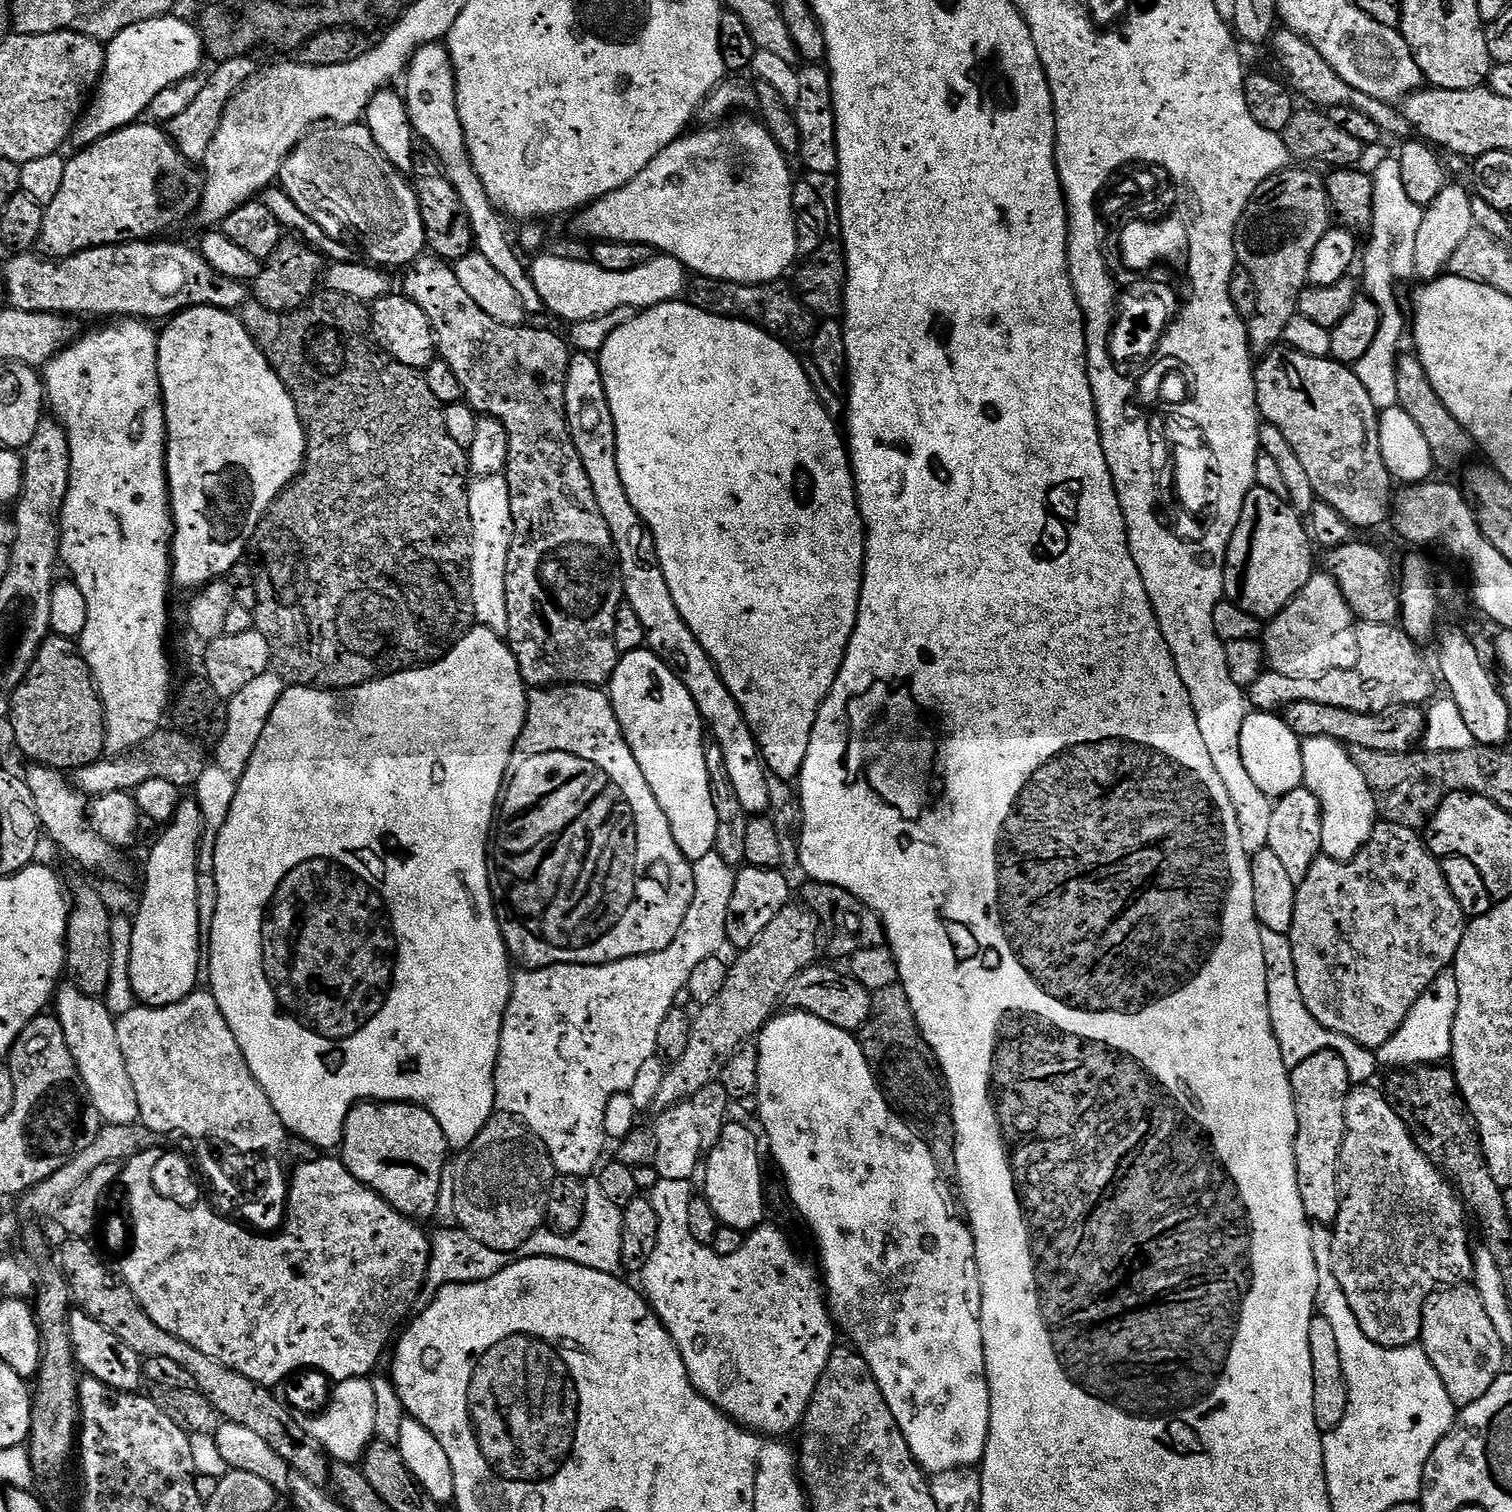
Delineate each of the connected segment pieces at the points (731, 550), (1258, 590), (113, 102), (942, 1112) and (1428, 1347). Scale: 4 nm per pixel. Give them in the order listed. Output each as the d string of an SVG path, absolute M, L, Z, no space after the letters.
M683 299L671 300L637 311L630 322L609 334L599 350L604 389L616 427L618 474L622 474L622 486L626 486L634 510L638 510L656 543L656 556L660 559L666 586L670 586L670 598L674 598L674 606L678 606L678 614L682 614L686 626L690 626L694 638L698 638L702 650L712 659L726 690L734 694L734 702L738 702L756 735L767 771L775 779L777 776L780 780L795 781L802 770L802 762L806 762L806 750L810 748L810 734L820 704L838 678L858 618L860 587L864 581L864 523L856 504L852 462L841 429L840 432L836 429L837 421L832 420L818 402L799 365L799 355L785 341L777 340L747 320L718 316L695 303L684 303Z
M1254 487L1246 494L1240 523L1252 541L1248 544L1248 569L1244 572L1244 589L1238 603L1246 614L1254 614L1254 618L1267 622L1304 589L1306 582L1310 582L1314 574L1314 544L1305 521L1287 499L1264 488Z
M176 14L143 20L124 28L122 34L107 41L104 75L94 89L94 99L72 130L71 147L76 150L89 148L101 136L109 136L127 124L137 123L147 113L155 96L179 80L197 75L201 71L200 63L205 60L204 43L200 41L197 25L179 20Z
M897 982L872 993L872 1013L858 1039L885 1096L915 1128L920 1140L926 1142L941 1181L955 1181L960 1174L958 1126L952 1117L950 1088L944 1082L933 1045L921 1033L903 984Z
M1468 1282L1441 1286L1428 1295L1418 1321L1418 1344L1438 1370L1438 1378L1442 1378L1457 1409L1478 1402L1506 1368L1504 1343L1486 1315L1478 1290Z

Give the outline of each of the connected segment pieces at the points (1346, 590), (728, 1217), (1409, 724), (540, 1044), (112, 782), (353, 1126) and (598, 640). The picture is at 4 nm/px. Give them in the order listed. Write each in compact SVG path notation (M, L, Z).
M1356 538L1349 539L1347 543L1335 545L1323 553L1324 568L1327 576L1332 578L1338 590L1342 592L1342 598L1346 600L1346 606L1350 606L1353 617L1360 624L1366 622L1378 622L1379 624L1396 624L1400 615L1400 597L1398 595L1398 580L1392 577L1392 564L1384 552L1379 552L1372 544L1363 544Z
M728 1122L722 1130L718 1144L707 1153L708 1165L703 1165L704 1199L714 1206L714 1214L725 1228L748 1234L765 1223L764 1172L760 1169L760 1144L744 1124Z
M1314 702L1292 703L1283 709L1284 721L1301 740L1310 737L1328 737L1351 749L1366 749L1367 752L1402 753L1407 755L1423 739L1425 711L1419 707L1393 709L1382 715L1356 714L1354 711L1323 706Z
M714 850L710 854L706 854L706 858L698 858L694 861L692 873L694 874L694 898L690 902L690 910L686 910L686 922L682 922L682 929L675 935L674 942L661 952L620 959L613 964L555 964L545 968L529 968L517 971L512 977L512 993L508 999L506 1014L502 1022L500 1049L498 1050L496 1077L494 1078L496 1107L505 1116L515 1116L524 1127L529 1128L544 1143L557 1173L561 1176L584 1178L587 1177L587 1172L593 1171L592 1173L595 1173L597 1171L598 1165L601 1163L600 1155L604 1152L604 1144L606 1145L604 1123L606 1122L606 1106L610 1102L610 1098L628 1092L630 1086L634 1086L635 1075L638 1074L639 1067L648 1062L649 1058L657 1055L659 1027L662 1026L662 1021L666 1018L669 1010L677 1005L679 991L688 986L691 971L706 958L717 955L721 951L719 948L728 944L726 914L730 906L730 898L734 898L734 882L736 881L733 865L722 862L722 858Z
M158 730L129 752L116 754L111 758L101 758L92 764L75 769L70 776L71 783L77 792L84 793L88 798L135 790L138 786L142 786L142 782L150 782L154 778L174 782L176 788L187 790L191 784L198 783L204 776L205 745L179 730L164 731Z
M394 1100L355 1104L344 1123L344 1139L338 1152L346 1170L360 1184L374 1189L394 1210L417 1222L435 1217L450 1149L442 1126L424 1107Z
M425 254L419 260L412 261L404 276L403 295L424 311L436 335L436 351L439 359L445 360L454 370L454 378L464 391L464 400L480 416L493 416L503 426L508 435L508 461L503 470L503 477L510 490L510 514L512 515L512 545L506 566L506 618L508 630L506 643L511 648L518 662L518 670L522 674L525 685L533 689L551 688L562 684L587 684L604 686L612 679L618 653L614 646L614 618L618 606L624 600L624 582L620 578L620 570L616 559L616 547L612 541L610 530L606 526L606 518L602 518L602 510L598 510L598 498L594 498L594 486L590 486L590 478L586 478L586 466L582 466L582 458L578 458L578 450L572 441L566 418L566 374L570 359L570 348L565 337L556 332L547 332L544 328L528 328L529 326L502 326L502 322L494 322L486 310L478 307L478 302L462 290L462 282L458 282L455 271L439 256Z

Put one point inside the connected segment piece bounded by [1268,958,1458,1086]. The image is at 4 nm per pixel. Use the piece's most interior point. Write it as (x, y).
(1425, 1039)

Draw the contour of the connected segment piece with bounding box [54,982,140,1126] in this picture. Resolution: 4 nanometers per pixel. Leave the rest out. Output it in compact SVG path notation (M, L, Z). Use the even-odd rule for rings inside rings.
M64 982L56 989L54 1008L55 1004L54 1015L62 1026L66 1046L70 1048L70 1054L78 1066L78 1074L86 1086L89 1098L92 1099L94 1110L98 1110L101 1121L104 1124L117 1124L118 1126L137 1123L140 1119L138 1094L134 1094L134 1082L130 1082L130 1074L126 1074L126 1058L122 1058L122 1046L118 1046L116 1020L109 1014L103 999L82 994L82 990L75 988L72 983Z

